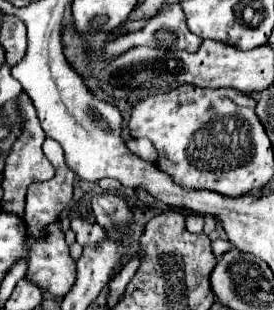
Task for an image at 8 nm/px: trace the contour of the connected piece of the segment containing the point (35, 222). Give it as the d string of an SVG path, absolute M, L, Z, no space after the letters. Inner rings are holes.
M45 139L43 153L53 163L57 173L51 181L33 183L28 187L25 202L25 225L27 225L27 235L29 235L31 241L41 241L47 235L49 225L59 221L59 215L63 213L63 209L67 209L67 205L73 199L73 179L75 179L75 175L69 169L69 165L65 165L65 155L63 155L61 145L57 145L57 141L53 141L53 139Z

